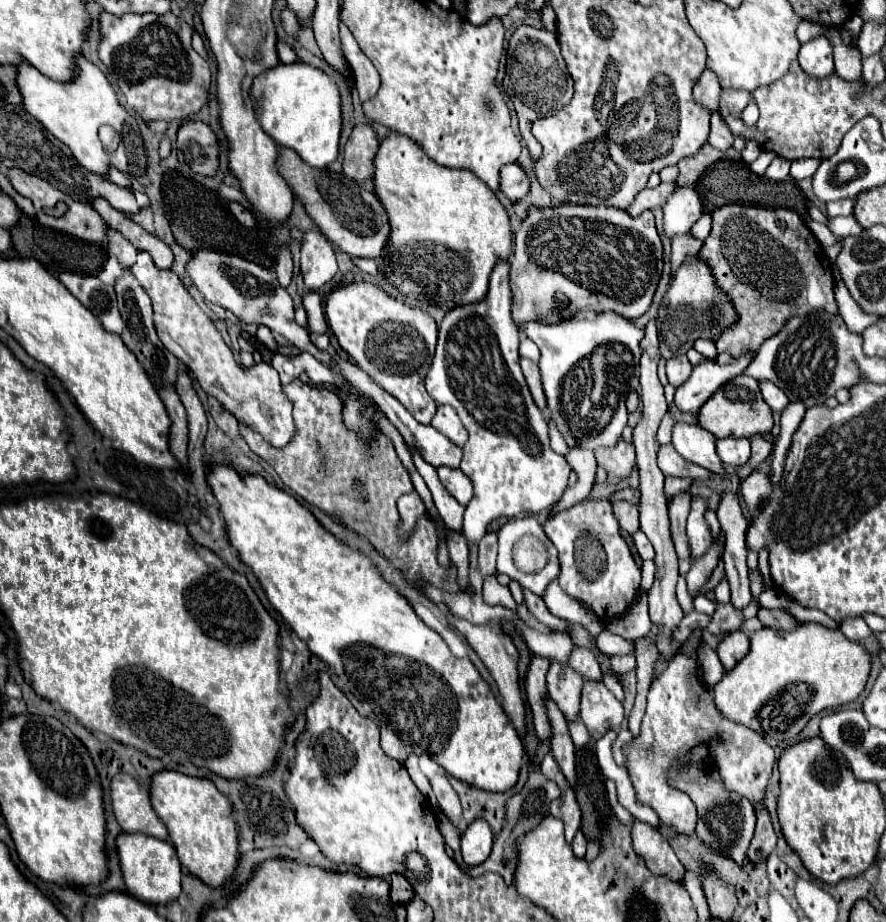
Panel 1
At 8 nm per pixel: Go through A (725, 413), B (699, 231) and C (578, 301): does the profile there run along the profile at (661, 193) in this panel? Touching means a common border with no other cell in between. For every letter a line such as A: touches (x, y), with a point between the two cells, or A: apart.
A: apart
B: apart
C: touches (639, 215)

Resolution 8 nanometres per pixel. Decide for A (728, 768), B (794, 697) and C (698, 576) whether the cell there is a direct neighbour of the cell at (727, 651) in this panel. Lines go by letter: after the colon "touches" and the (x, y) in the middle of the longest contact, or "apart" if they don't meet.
A: apart
B: touches (742, 658)
C: apart

